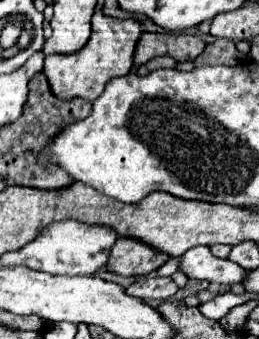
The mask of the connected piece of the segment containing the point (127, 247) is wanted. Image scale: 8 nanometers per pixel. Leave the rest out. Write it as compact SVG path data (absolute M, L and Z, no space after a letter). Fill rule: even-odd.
M118 238L110 254L108 270L122 276L146 276L156 272L168 258L170 256L166 252L160 252L138 238Z

